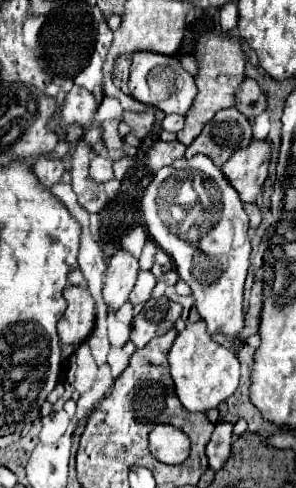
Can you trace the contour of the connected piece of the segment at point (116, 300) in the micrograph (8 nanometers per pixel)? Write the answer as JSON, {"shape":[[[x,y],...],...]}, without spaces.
{"shape":[[[118,249],[108,263],[106,283],[102,289],[102,297],[108,311],[118,311],[128,301],[136,275],[138,275],[138,261],[124,249]]]}

